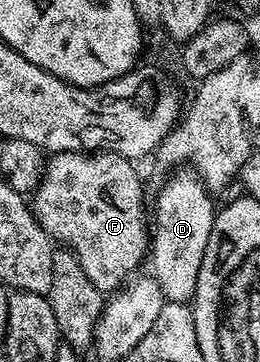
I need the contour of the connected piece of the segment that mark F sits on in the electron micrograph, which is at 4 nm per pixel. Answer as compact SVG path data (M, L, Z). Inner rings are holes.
M100 151L54 153L46 160L43 179L39 183L39 187L34 189L31 194L31 208L33 214L37 222L43 227L45 234L56 242L58 246L71 250L79 259L79 267L83 267L83 272L86 273L87 279L91 279L91 283L95 283L95 287L99 287L102 291L120 290L122 286L134 276L132 273L136 271L137 264L139 264L144 257L146 260L147 250L151 245L151 229L150 226L145 226L145 189L141 186L141 177L137 174L137 169L133 165L136 164L134 164L130 158L120 157L118 153L102 153Z

